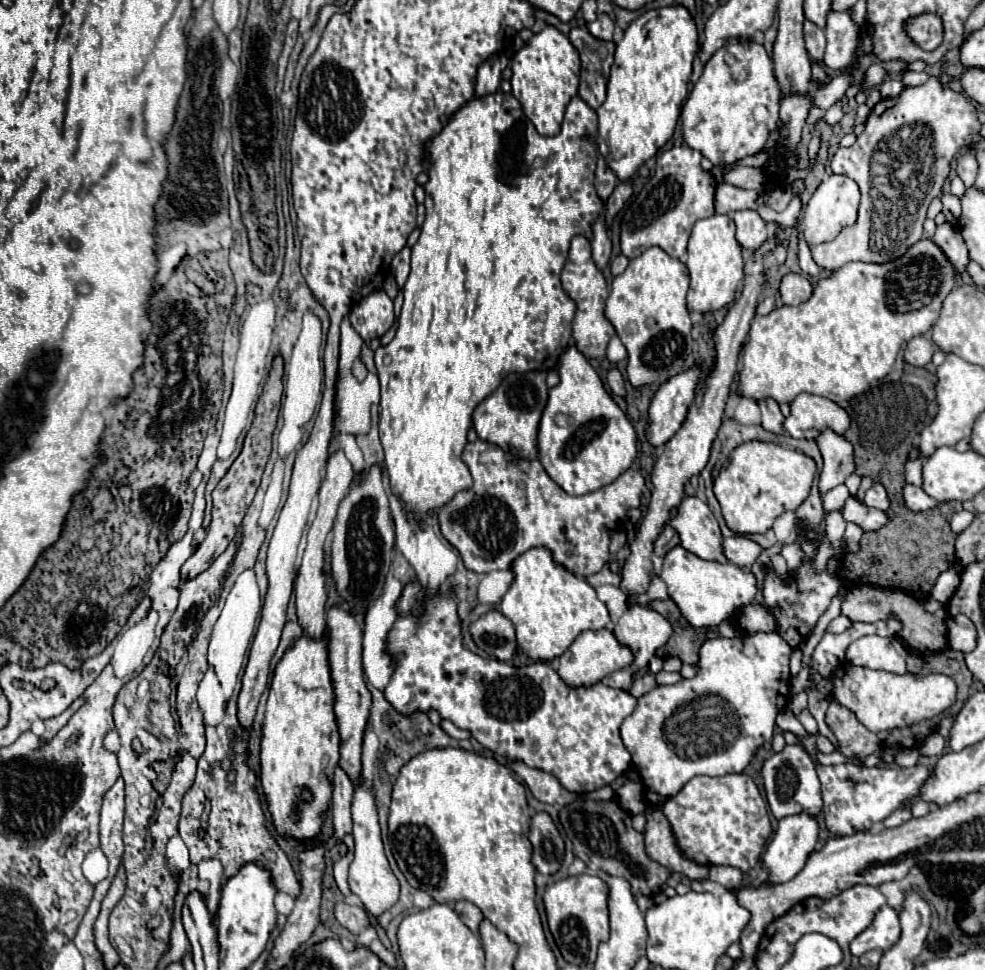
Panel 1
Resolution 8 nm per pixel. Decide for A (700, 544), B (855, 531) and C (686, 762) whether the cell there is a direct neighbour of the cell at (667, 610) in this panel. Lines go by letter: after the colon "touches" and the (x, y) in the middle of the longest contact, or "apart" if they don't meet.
A: apart
B: apart
C: touches (699, 650)

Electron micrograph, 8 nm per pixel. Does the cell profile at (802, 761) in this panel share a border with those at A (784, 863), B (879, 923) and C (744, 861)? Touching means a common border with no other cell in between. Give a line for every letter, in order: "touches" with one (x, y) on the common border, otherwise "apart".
A: touches (799, 812)
B: apart
C: touches (766, 804)

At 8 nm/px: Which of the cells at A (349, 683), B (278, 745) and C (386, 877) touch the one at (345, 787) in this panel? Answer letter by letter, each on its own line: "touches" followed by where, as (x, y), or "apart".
A: touches (346, 774)
B: touches (332, 781)
C: touches (350, 810)

